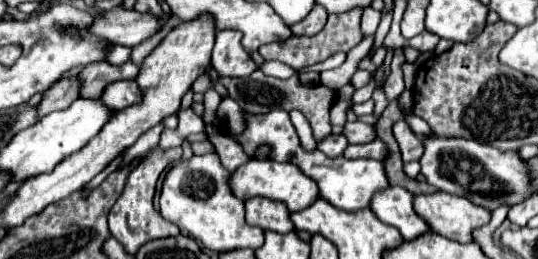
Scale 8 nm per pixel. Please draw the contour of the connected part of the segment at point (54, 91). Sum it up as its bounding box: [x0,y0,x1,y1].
[38,77,82,115]

